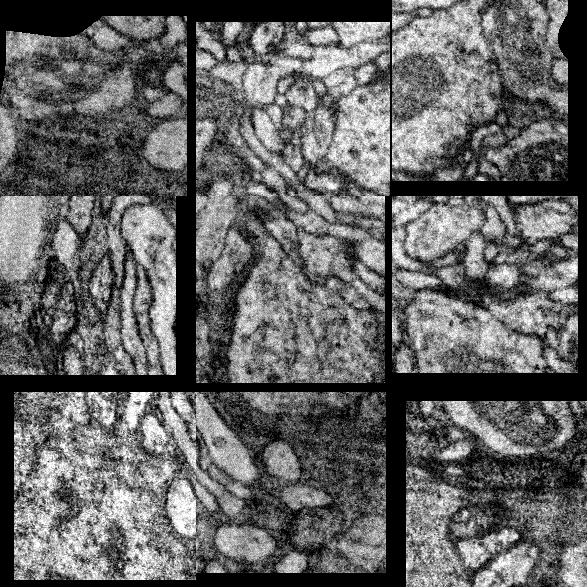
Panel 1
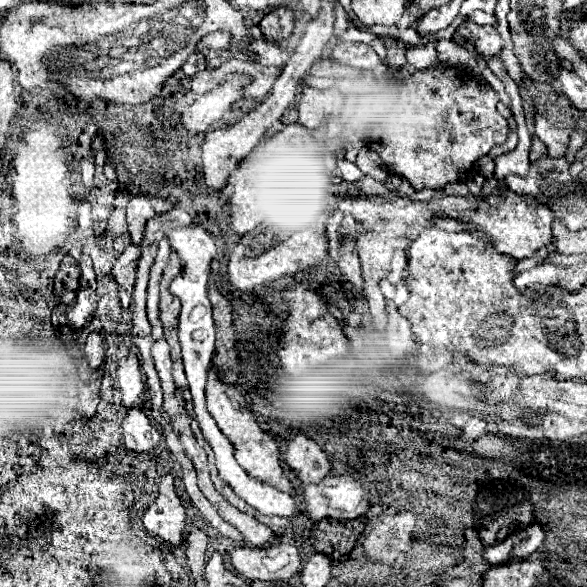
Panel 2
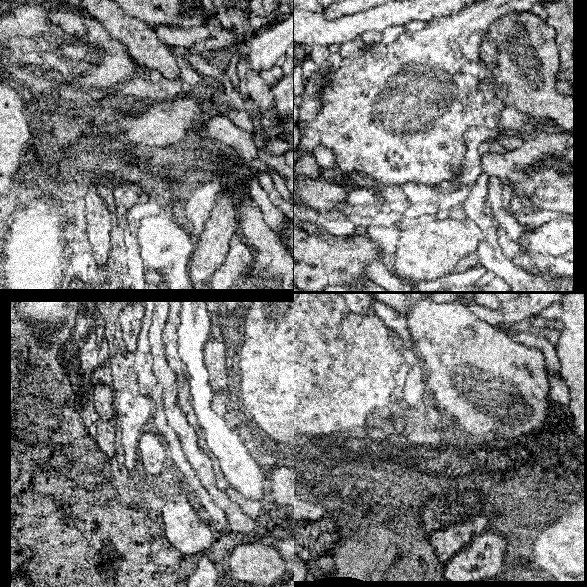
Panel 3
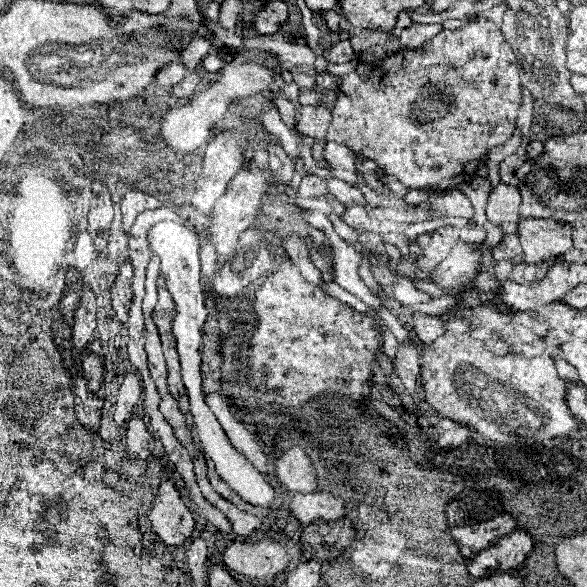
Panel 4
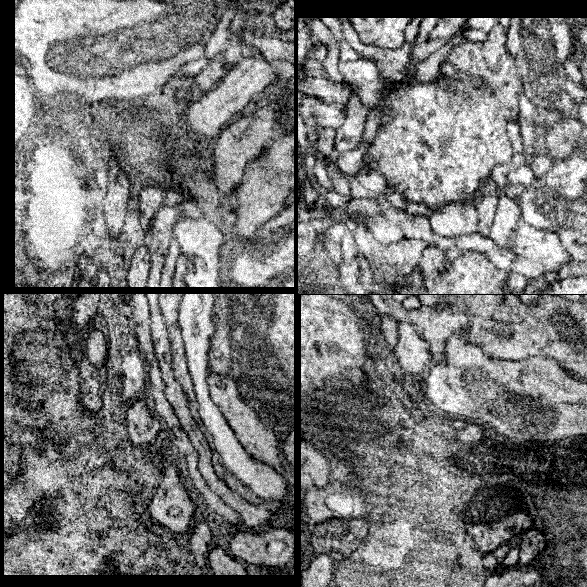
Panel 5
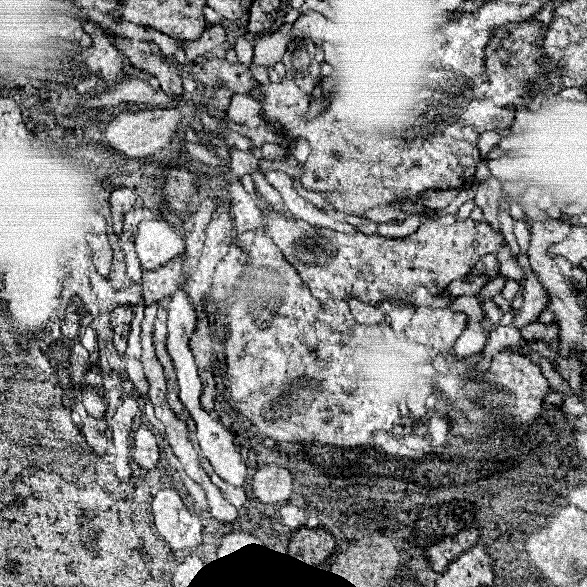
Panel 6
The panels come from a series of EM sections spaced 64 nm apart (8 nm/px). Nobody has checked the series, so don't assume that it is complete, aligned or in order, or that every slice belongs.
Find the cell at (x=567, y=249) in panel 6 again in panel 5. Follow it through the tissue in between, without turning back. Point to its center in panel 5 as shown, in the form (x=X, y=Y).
(x=539, y=251)

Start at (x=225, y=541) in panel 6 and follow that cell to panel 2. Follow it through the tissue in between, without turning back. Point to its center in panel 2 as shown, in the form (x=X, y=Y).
(x=276, y=564)

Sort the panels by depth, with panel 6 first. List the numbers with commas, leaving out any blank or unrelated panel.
6, 3, 1, 4, 5, 2

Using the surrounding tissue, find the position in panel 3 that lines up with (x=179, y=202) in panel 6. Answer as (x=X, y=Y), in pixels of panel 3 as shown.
(x=178, y=197)

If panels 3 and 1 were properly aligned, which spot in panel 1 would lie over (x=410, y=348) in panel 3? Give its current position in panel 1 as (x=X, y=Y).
(x=404, y=335)

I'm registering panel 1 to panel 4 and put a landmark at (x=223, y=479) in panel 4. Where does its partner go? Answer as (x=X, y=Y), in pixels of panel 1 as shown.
(x=217, y=464)

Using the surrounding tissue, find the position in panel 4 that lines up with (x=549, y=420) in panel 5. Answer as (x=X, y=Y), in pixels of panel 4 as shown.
(x=542, y=419)

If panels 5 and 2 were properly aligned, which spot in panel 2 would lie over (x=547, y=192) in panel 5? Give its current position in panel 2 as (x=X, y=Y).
(x=543, y=175)

